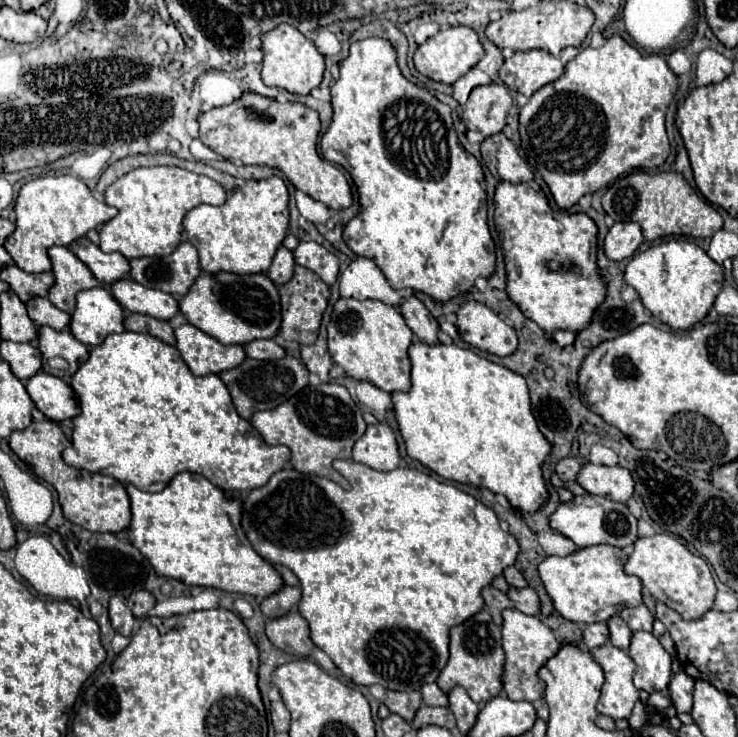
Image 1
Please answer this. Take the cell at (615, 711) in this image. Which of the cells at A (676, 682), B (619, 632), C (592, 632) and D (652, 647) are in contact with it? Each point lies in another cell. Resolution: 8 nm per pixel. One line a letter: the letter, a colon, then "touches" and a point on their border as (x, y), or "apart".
A: apart
B: touches (617, 647)
C: touches (600, 646)
D: touches (634, 672)

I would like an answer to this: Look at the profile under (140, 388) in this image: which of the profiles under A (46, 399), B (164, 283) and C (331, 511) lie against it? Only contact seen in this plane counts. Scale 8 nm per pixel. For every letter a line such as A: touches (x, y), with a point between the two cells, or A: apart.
A: touches (77, 400)
B: apart
C: touches (268, 480)

